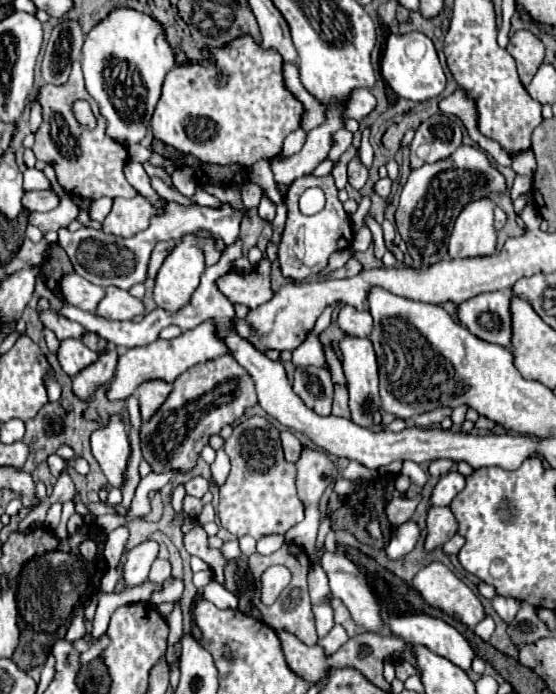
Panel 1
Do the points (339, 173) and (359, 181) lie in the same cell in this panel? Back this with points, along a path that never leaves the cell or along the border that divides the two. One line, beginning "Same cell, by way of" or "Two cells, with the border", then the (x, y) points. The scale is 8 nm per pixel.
Two cells, with the border (348, 182), (347, 165), (349, 164), (349, 161), (355, 156), (355, 153), (358, 151)

